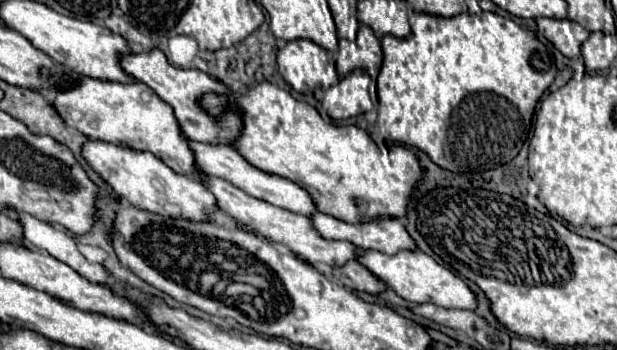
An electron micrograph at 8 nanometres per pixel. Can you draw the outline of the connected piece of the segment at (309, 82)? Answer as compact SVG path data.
M295 39L279 49L277 69L281 77L299 93L329 89L339 83L334 58L327 49L309 39Z

